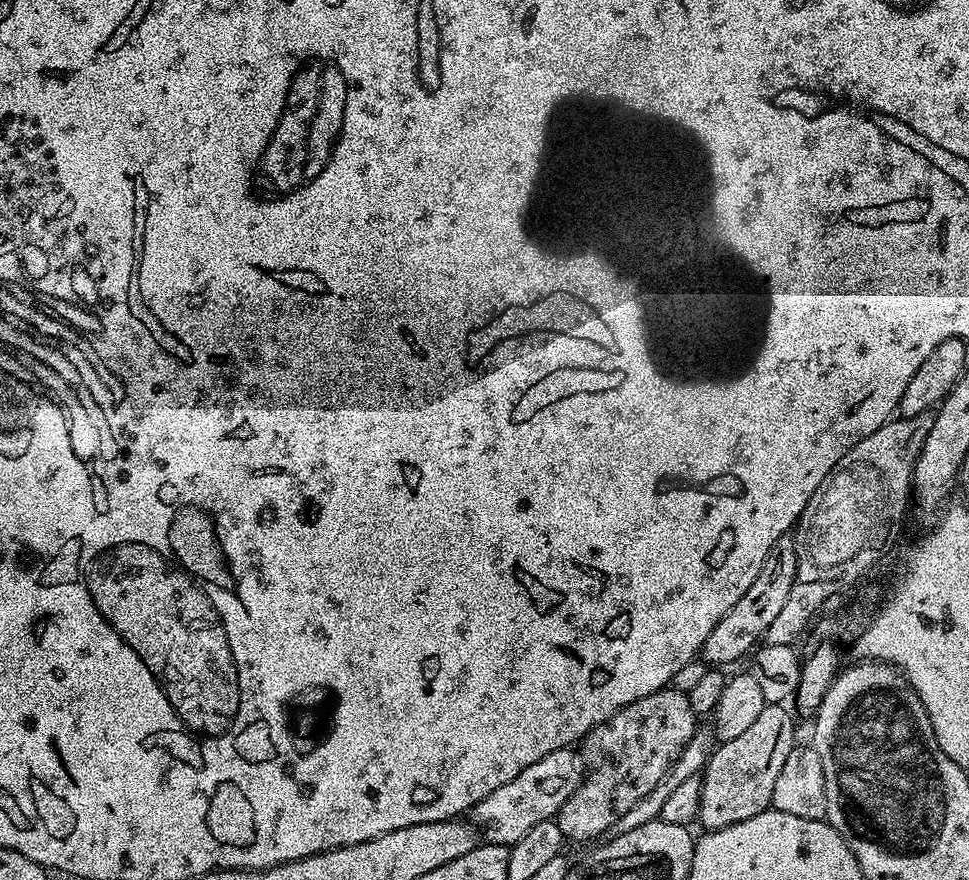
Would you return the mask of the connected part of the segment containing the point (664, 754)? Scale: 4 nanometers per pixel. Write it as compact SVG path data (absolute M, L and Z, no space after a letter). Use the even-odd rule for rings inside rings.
M669 686L659 688L654 694L646 694L646 698L638 698L638 702L630 702L625 708L618 709L606 722L591 728L578 744L578 755L582 765L582 779L578 790L574 790L570 798L566 798L566 802L554 817L565 841L599 841L605 834L611 833L618 818L622 818L622 814L626 814L626 810L630 810L634 802L642 802L642 798L646 798L646 794L650 794L650 790L654 790L654 786L662 782L662 778L682 754L686 742L690 742L697 727L698 717L690 706L688 693Z

